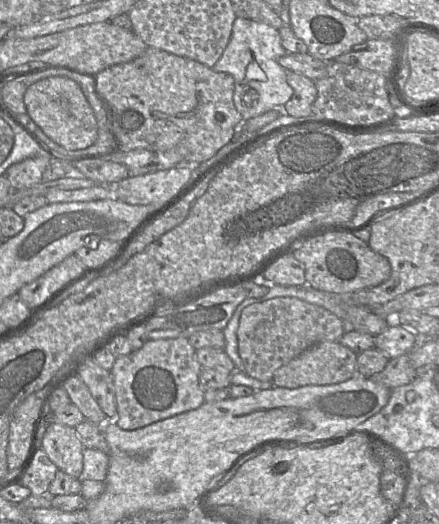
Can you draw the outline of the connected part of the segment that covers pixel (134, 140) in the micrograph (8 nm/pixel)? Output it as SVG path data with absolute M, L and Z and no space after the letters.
M148 47L139 57L94 75L114 150L147 149L163 153L173 164L199 165L229 143L244 120L233 102L234 78L190 58Z

